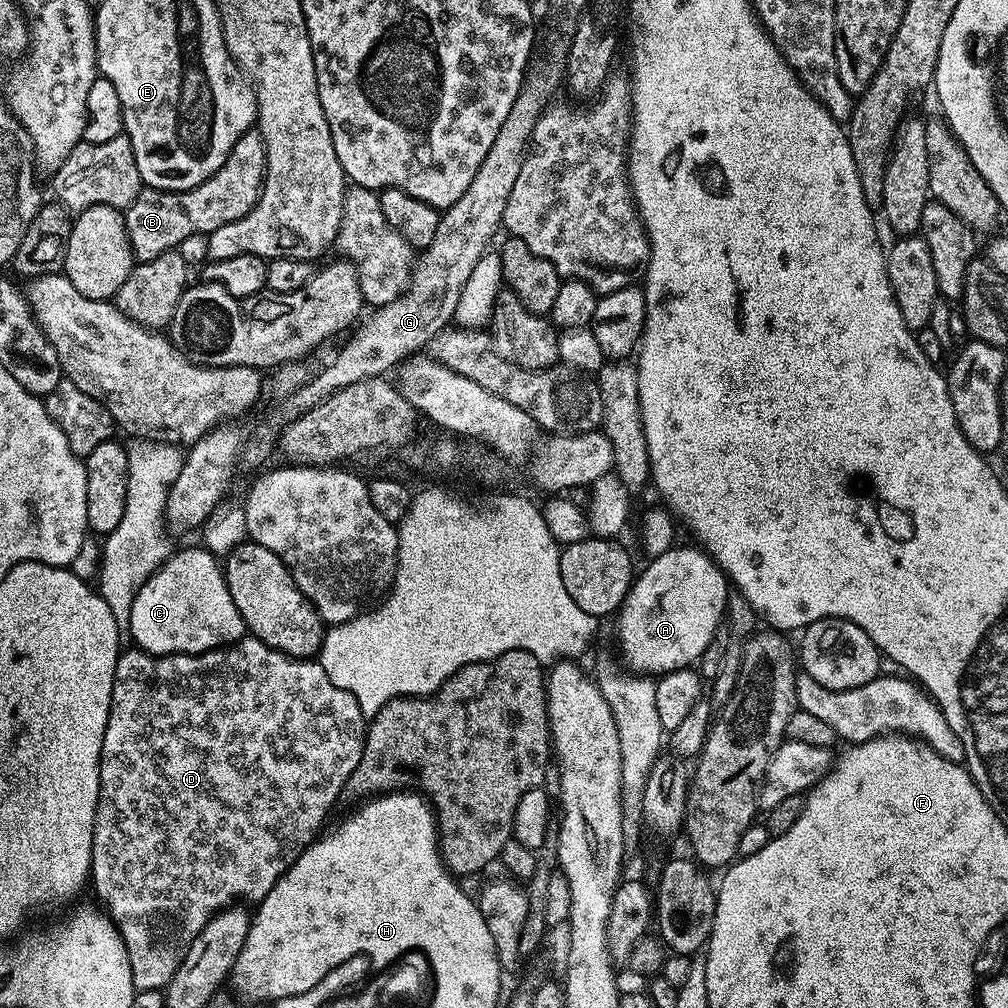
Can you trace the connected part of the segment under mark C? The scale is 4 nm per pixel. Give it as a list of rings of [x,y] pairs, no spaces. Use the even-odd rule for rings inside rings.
[[[203,546],[173,551],[156,569],[138,590],[134,606],[130,606],[126,628],[132,631],[132,640],[136,643],[133,645],[149,656],[199,656],[202,652],[234,644],[246,636],[244,619],[242,614],[238,614],[238,606],[234,606],[234,598],[230,598],[230,590],[224,581],[221,561]]]

